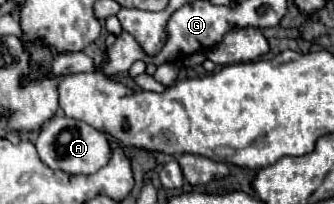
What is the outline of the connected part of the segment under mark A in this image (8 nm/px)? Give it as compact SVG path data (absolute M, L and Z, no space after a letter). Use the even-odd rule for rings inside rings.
M55 115L51 121L45 123L45 127L37 137L35 147L37 147L39 159L49 169L63 171L67 175L91 175L103 165L107 165L107 161L111 159L111 143L105 133L93 129L83 121L77 121L65 115Z

